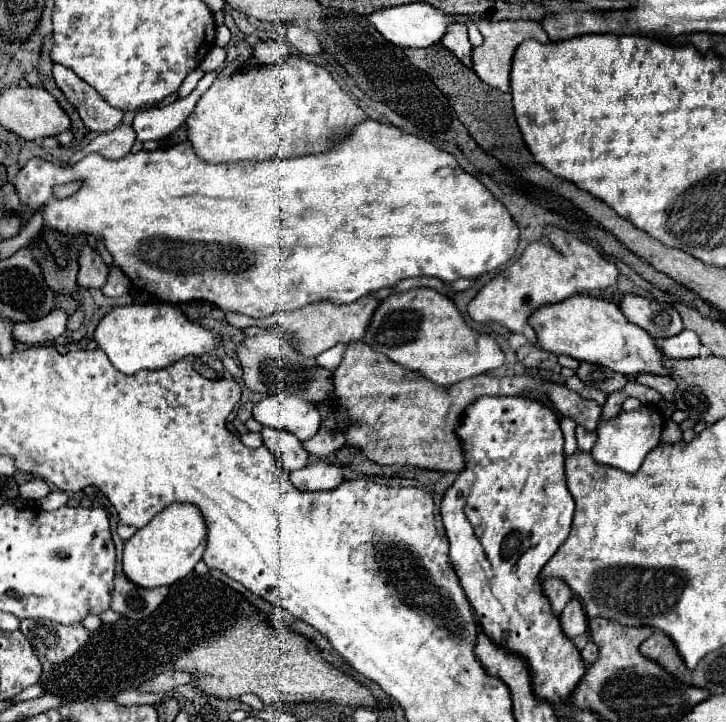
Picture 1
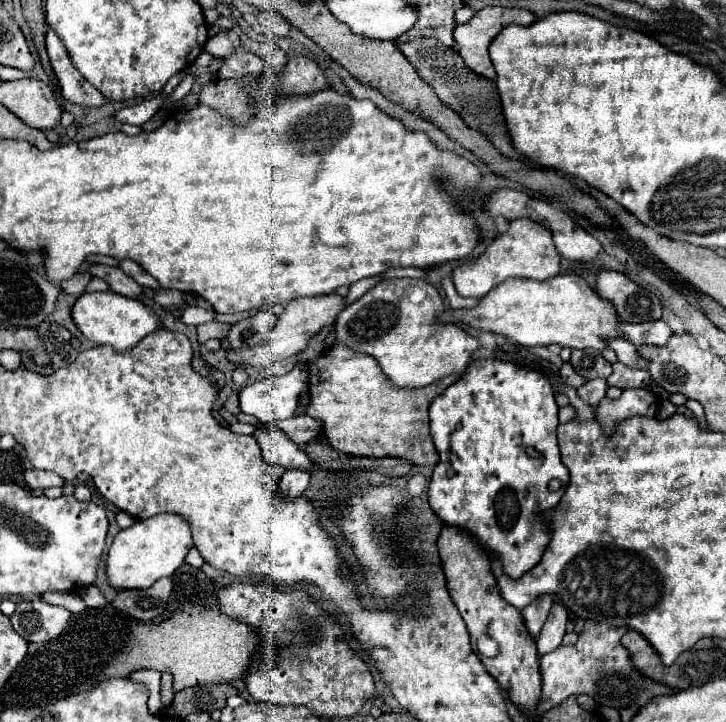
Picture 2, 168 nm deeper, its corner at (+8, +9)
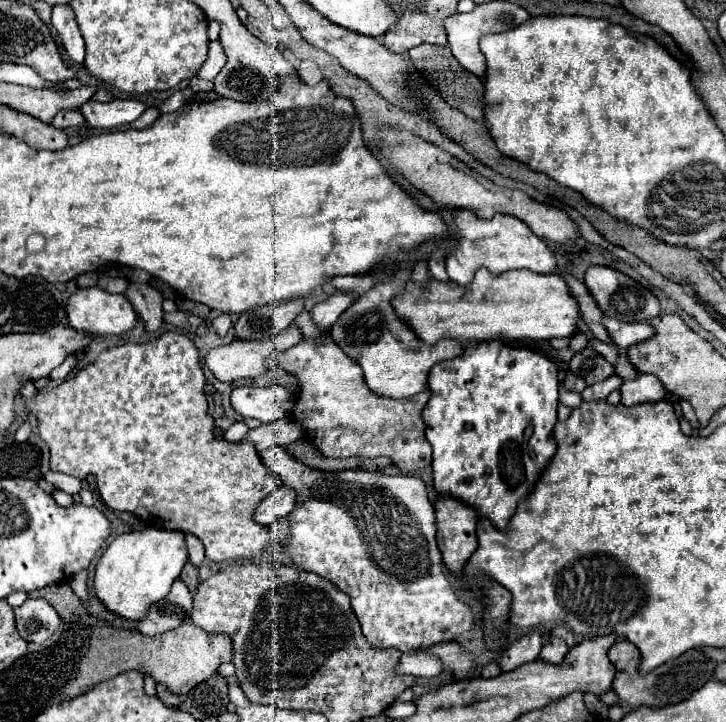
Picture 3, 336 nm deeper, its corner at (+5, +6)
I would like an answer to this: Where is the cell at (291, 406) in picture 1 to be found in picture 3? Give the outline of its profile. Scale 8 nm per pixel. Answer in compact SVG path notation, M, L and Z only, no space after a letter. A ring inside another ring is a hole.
M241 386L231 394L231 404L241 416L251 416L261 422L273 422L293 410L293 396L283 386L251 388Z

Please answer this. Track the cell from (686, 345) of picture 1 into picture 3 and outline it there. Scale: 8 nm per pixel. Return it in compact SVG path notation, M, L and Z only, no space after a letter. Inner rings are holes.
M605 318L605 328L613 336L613 342L623 350L627 350L633 344L651 340L655 336L655 330L647 322L635 322L635 324L623 324L613 318Z

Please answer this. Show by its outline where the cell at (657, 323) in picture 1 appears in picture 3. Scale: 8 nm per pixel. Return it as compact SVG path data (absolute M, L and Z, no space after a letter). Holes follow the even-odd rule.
M591 266L585 272L585 286L593 294L599 308L605 312L605 316L611 316L615 320L621 320L621 322L645 322L645 320L657 318L661 314L659 300L645 286L641 286L633 278L629 278L623 272L617 272L613 268Z

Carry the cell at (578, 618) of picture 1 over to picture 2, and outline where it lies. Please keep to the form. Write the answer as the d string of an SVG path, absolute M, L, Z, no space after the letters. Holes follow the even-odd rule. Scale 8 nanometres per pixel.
M554 603L552 611L550 611L542 631L540 631L540 637L536 641L538 655L546 655L562 645L562 637L566 633L566 621L568 621L566 609L560 603Z

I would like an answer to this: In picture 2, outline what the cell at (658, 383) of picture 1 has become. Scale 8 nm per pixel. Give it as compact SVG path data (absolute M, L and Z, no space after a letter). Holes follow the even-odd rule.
M608 337L608 345L614 349L620 363L624 363L628 367L634 367L634 369L646 369L648 367L648 361L638 355L636 347L630 341L624 341L620 337L616 337L616 339Z

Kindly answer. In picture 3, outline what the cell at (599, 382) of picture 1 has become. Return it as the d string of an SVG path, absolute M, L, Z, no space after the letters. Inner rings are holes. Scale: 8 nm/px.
M589 346L583 352L579 352L571 358L569 370L573 374L581 376L583 380L587 380L587 386L591 386L595 382L601 382L601 380L605 380L613 374L613 366Z

